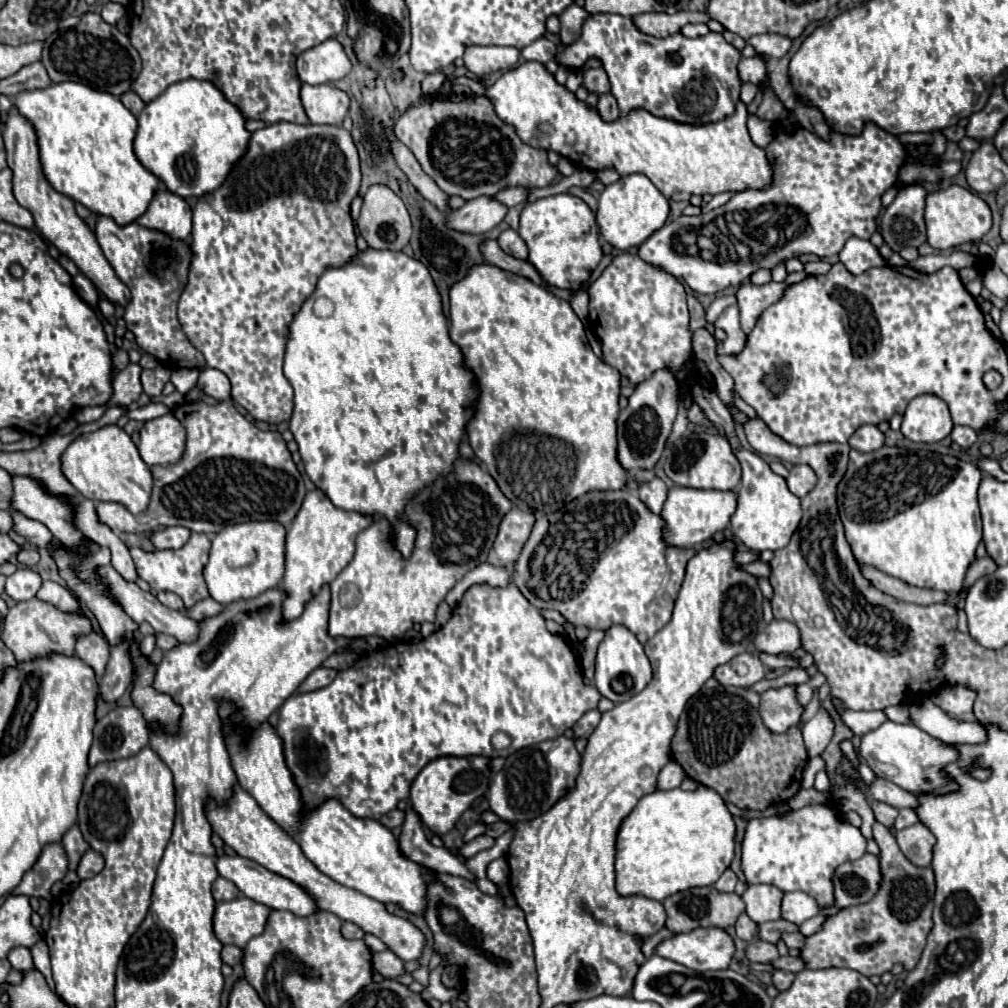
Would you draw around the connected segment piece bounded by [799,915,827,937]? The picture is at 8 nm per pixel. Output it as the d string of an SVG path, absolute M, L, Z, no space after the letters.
M819 915L806 920L799 927L800 933L803 934L805 937L812 935L813 933L816 933L821 929L826 918L827 916L825 915Z

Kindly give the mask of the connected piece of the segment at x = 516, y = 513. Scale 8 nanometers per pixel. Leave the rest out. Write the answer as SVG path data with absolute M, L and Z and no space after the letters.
M513 507L499 523L499 533L497 533L493 547L489 549L487 561L491 565L505 565L505 567L513 565L517 561L525 541L529 539L533 523L535 523L533 513Z

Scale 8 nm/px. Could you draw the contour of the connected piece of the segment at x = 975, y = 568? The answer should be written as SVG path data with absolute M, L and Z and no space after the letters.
M988 556L976 560L967 571L962 590L959 593L958 609L963 609L965 599L970 587L976 582L977 579L985 575L989 575L997 569L997 564Z

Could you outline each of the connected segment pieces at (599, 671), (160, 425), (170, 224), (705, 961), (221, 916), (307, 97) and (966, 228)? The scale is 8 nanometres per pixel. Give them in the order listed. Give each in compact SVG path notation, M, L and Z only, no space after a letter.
M613 625L607 633L605 639L599 643L597 649L597 663L595 663L595 687L597 691L611 699L613 703L623 703L625 699L631 699L639 691L645 689L645 685L651 679L651 665L649 659L643 651L643 645L639 639L623 625Z
M171 411L157 419L145 421L139 431L137 449L149 467L175 463L185 451L185 427Z
M161 187L149 205L149 211L137 219L137 223L167 233L173 239L187 241L191 235L191 207L183 197Z
M697 927L689 933L675 933L657 945L655 953L673 959L693 971L727 969L733 955L733 937L721 927Z
M247 897L221 901L215 905L213 931L223 945L237 945L245 949L247 941L259 935L265 927L269 907L255 903Z
M307 85L301 87L301 101L311 123L341 125L349 109L349 97L345 91L333 85Z
M951 185L947 189L929 193L925 207L925 221L927 221L927 243L933 249L941 249L941 251L959 247L963 243L979 243L993 225L989 205L979 195L959 185Z

